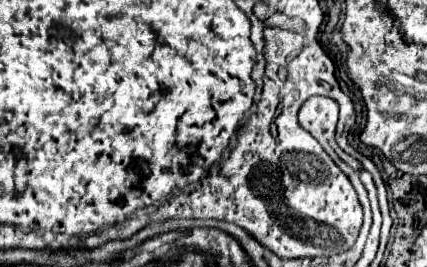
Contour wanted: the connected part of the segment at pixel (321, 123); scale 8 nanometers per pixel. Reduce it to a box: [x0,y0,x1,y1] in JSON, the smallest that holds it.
[298,96,338,156]

